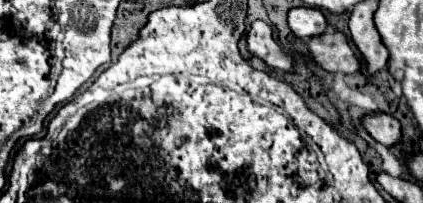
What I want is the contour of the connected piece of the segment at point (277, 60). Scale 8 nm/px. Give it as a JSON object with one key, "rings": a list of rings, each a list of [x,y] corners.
{"rings":[[[255,20],[247,30],[247,50],[251,52],[251,56],[261,58],[271,68],[279,70],[293,68],[291,56],[285,54],[283,48],[273,40],[273,28],[263,20]]]}

